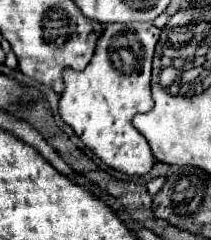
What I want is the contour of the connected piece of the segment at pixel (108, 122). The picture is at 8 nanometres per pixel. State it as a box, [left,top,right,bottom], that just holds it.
[60,23,160,175]

